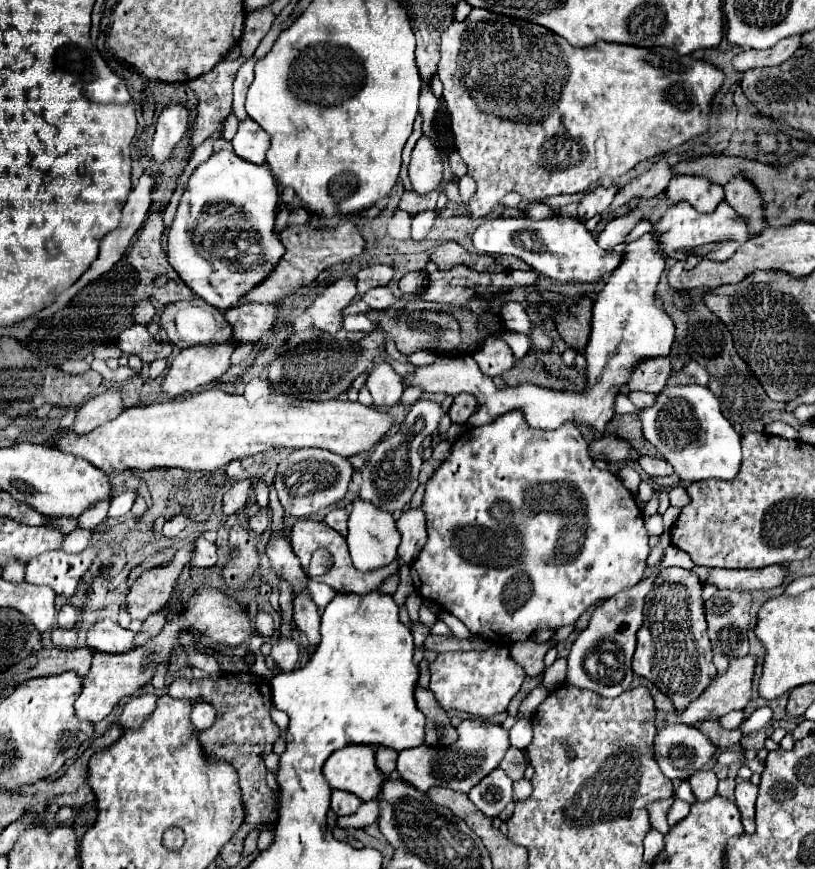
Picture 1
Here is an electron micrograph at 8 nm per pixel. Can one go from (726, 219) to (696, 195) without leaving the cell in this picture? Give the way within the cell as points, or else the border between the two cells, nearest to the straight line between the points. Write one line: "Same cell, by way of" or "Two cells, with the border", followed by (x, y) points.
Two cells, with the border (675, 203), (687, 202), (699, 213), (709, 214), (715, 212), (719, 203), (725, 200)

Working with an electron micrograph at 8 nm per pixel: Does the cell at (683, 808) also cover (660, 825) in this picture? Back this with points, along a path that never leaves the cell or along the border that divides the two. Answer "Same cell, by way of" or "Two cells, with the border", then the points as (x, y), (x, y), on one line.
Two cells, with the border (670, 827), (670, 825), (668, 824), (668, 812), (670, 811), (672, 804), (674, 803), (674, 798)

